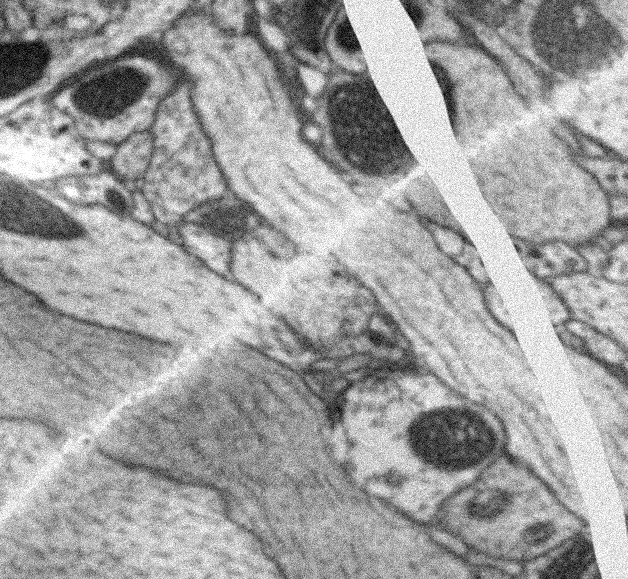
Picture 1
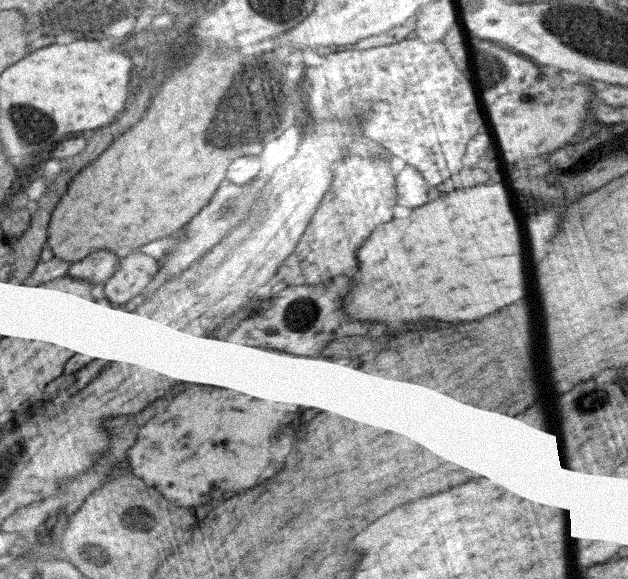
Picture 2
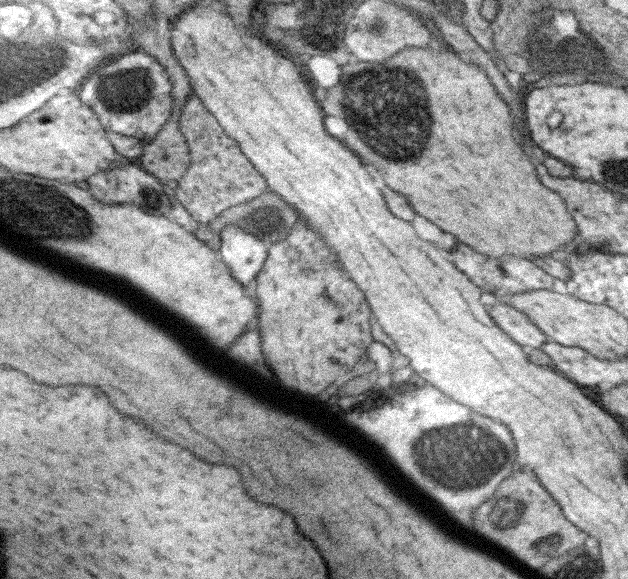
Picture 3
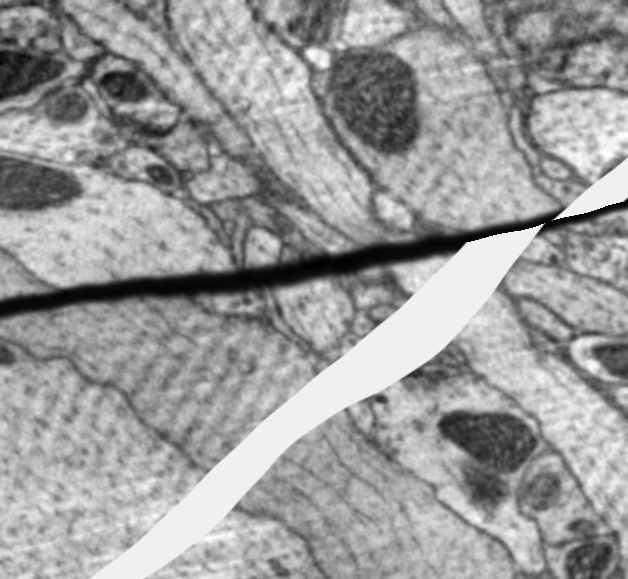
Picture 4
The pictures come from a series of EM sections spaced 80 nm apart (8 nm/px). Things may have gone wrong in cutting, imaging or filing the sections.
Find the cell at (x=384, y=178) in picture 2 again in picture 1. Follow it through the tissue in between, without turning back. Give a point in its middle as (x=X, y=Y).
(x=321, y=301)

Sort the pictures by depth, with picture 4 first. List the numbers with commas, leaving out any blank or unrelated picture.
4, 3, 1, 2

